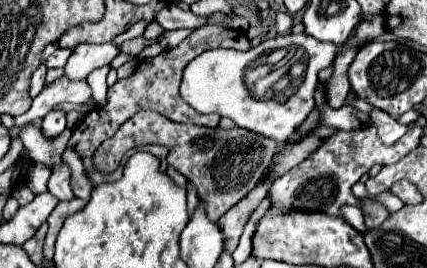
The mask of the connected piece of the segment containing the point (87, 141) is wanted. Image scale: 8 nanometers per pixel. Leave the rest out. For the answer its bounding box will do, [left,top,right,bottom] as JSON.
[69,26,249,186]

